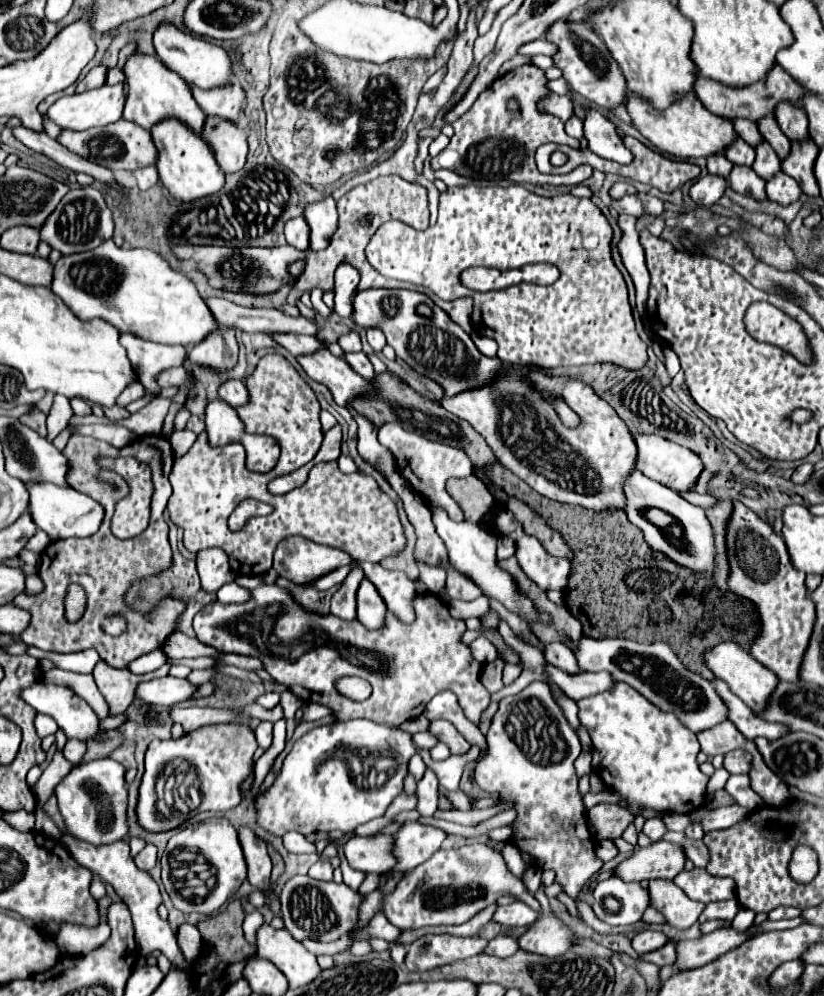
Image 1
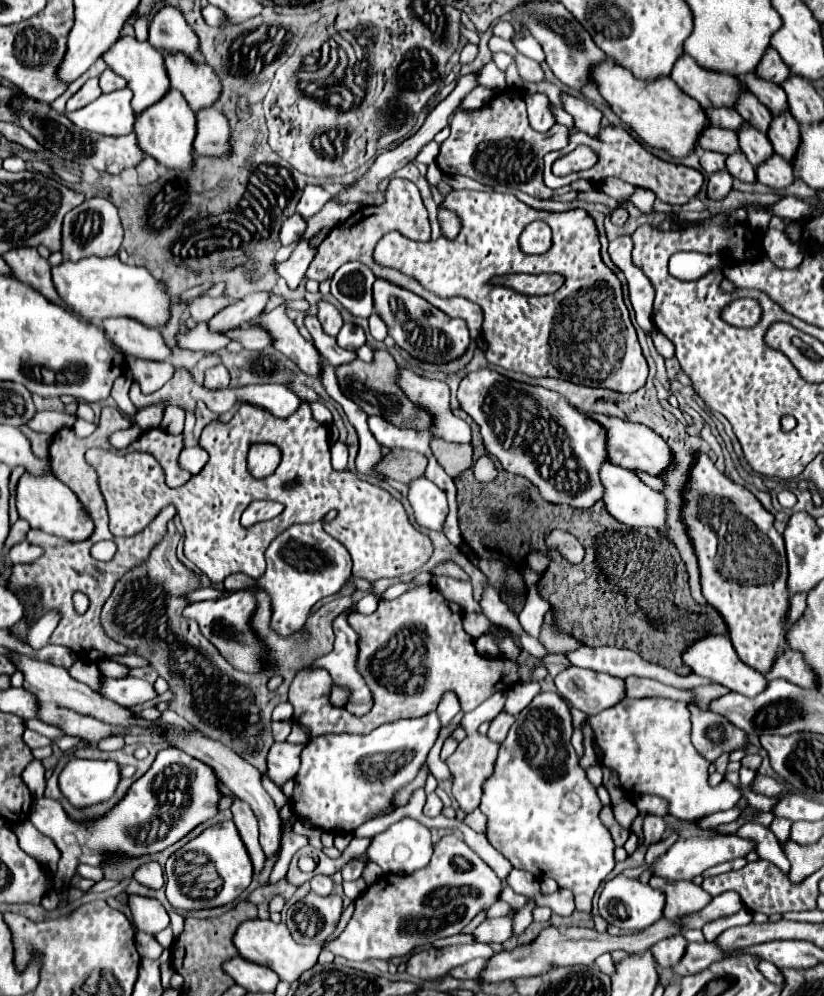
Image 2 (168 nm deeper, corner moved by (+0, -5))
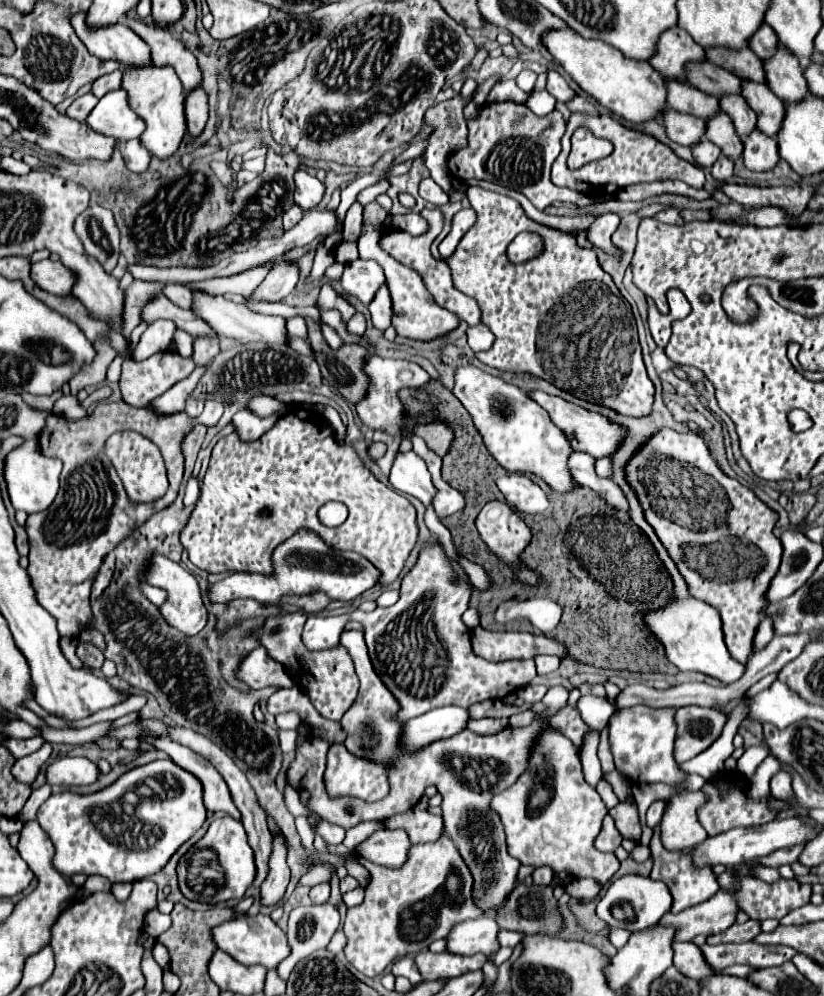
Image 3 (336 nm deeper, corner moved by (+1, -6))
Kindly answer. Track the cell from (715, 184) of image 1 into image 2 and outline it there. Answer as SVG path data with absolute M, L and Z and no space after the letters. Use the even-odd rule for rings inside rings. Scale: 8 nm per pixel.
M727 170L711 174L711 178L707 180L707 198L709 200L723 200L729 194L731 184L733 184L733 178Z

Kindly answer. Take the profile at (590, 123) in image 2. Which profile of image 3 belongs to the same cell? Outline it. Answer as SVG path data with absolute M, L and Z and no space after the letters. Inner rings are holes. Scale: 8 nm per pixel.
M548 69L548 81L546 81L546 91L556 97L558 101L566 103L574 97L574 91L568 87L568 83L562 79L562 75L554 69Z

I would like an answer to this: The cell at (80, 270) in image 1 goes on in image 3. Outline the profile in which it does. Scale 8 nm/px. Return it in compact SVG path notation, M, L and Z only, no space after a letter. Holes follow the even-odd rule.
M50 259L32 263L32 281L36 281L36 285L52 295L68 295L72 293L72 285L74 285L74 275L62 265L62 263L54 263Z

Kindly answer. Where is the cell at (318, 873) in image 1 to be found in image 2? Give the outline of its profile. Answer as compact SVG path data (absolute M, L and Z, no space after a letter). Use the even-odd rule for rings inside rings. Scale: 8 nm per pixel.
M317 874L311 878L311 890L319 896L329 896L333 892L333 880L331 876L325 874Z

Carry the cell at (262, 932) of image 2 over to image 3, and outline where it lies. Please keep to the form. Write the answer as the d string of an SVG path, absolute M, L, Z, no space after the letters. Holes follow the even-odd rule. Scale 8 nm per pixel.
M240 915L230 921L224 921L222 925L216 925L212 929L212 939L218 949L228 953L232 959L236 959L242 965L264 965L268 969L278 967L278 963L288 957L290 947L286 941L286 933L268 917L268 915Z

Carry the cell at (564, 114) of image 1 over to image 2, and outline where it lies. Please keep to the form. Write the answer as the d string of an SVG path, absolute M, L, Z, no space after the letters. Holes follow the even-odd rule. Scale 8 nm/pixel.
M525 94L525 100L531 128L537 132L547 132L557 122L549 98L545 94Z

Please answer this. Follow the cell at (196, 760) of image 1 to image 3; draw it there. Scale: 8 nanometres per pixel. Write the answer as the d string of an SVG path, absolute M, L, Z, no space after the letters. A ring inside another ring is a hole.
M156 759L148 765L124 773L102 791L90 795L78 795L70 791L50 795L38 809L36 819L56 849L52 863L62 875L70 877L74 873L84 873L102 875L112 883L134 883L164 869L178 847L202 827L206 821L206 807L202 803L202 785L196 777L174 765L170 759Z

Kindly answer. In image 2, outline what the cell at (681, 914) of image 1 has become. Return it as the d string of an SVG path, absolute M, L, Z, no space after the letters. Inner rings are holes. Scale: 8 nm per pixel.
M651 878L649 886L665 892L667 904L665 904L663 916L669 920L697 912L705 908L711 900L711 896L701 886L695 886L693 882L669 882L663 878Z

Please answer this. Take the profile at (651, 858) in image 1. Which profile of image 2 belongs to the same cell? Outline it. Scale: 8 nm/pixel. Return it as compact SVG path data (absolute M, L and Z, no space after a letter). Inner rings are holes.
M725 834L725 836L715 836L715 838L687 838L687 840L677 840L663 856L659 856L649 870L653 872L653 876L665 878L665 880L691 880L699 874L703 874L703 870L733 860L733 858L743 858L747 852L753 850L753 842Z

